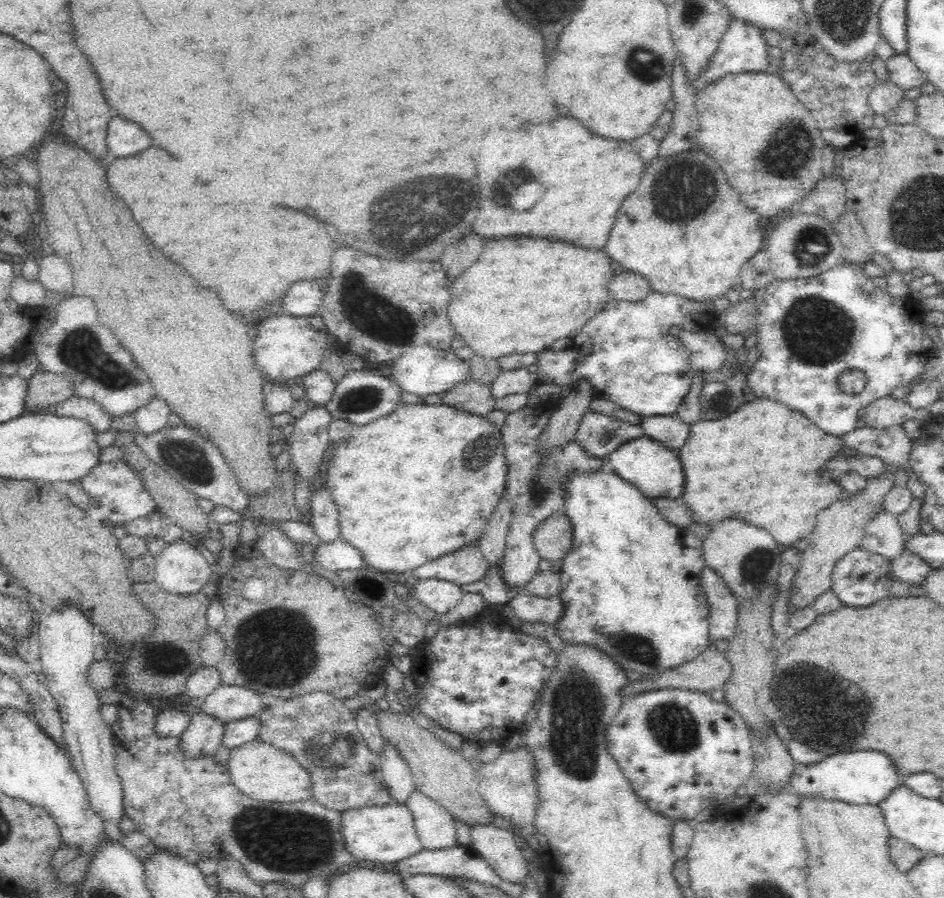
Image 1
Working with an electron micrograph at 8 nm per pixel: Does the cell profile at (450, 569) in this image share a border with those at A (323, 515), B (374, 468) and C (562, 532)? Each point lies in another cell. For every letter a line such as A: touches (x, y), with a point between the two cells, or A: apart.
A: apart
B: touches (446, 553)
C: apart

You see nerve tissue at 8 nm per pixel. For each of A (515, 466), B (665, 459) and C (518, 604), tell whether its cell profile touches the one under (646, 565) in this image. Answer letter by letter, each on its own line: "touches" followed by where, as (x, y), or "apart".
A: touches (567, 479)
B: touches (632, 484)
C: touches (561, 609)

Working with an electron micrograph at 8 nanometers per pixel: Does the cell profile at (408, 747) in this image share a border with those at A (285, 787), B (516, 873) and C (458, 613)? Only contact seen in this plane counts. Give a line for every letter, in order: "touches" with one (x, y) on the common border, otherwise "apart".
A: apart
B: touches (480, 823)
C: apart

